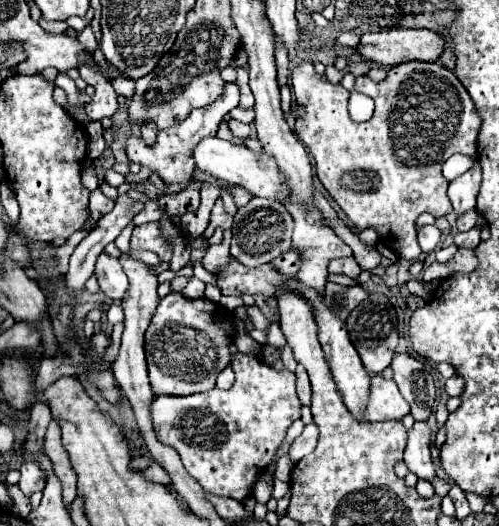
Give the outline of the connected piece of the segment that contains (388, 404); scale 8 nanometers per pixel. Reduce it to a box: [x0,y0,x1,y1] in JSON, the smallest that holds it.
[365,375,409,421]

